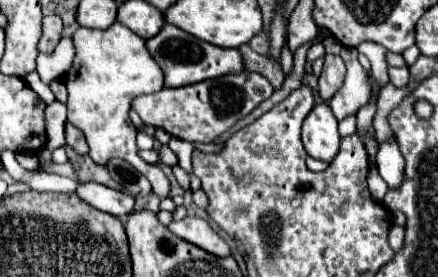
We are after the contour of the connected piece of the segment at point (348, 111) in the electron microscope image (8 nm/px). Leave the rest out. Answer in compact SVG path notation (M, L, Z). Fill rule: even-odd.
M342 47L340 57L346 65L346 81L330 101L330 107L338 121L356 115L370 99L370 83L366 69L356 59L358 50L354 47Z

